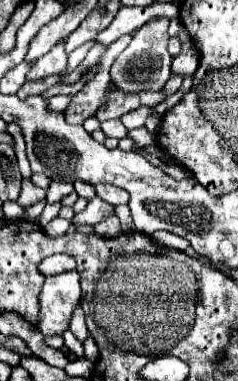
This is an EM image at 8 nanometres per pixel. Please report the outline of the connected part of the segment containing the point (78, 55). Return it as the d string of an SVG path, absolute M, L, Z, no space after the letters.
M88 41L88 43L84 43L84 45L82 45L82 47L78 47L78 49L74 49L74 51L68 55L68 71L76 69L76 67L80 65L80 61L86 57L88 49L90 49L94 43L96 43L96 41Z

